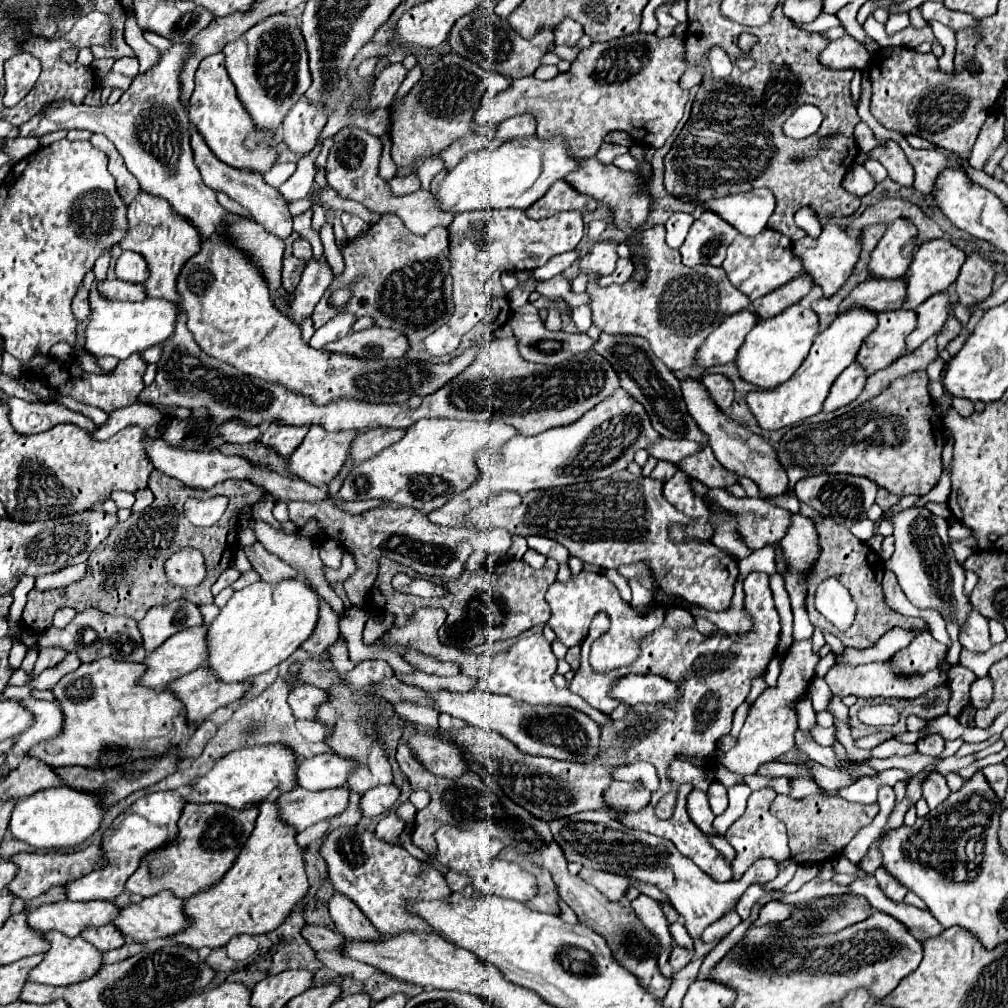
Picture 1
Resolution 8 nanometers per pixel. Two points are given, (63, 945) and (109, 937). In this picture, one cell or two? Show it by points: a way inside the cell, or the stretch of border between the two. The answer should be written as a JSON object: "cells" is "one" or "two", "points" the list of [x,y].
{"cells":"two","points":[[81,935],[87,942],[89,942],[89,944],[92,944],[95,948],[98,948],[101,952],[104,953]]}

